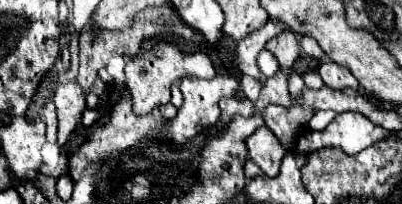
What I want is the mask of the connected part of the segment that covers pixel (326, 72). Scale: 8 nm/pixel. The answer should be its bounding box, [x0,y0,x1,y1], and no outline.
[317,60,359,90]

